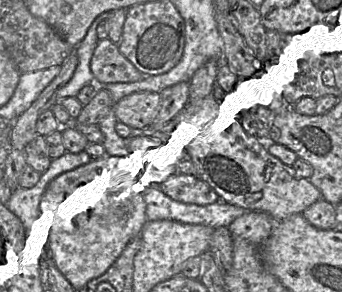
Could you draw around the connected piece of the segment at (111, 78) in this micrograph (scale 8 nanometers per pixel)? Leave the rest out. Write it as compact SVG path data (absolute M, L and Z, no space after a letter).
M109 40L99 42L94 55L92 71L100 88L119 89L121 84L142 81L145 76Z

